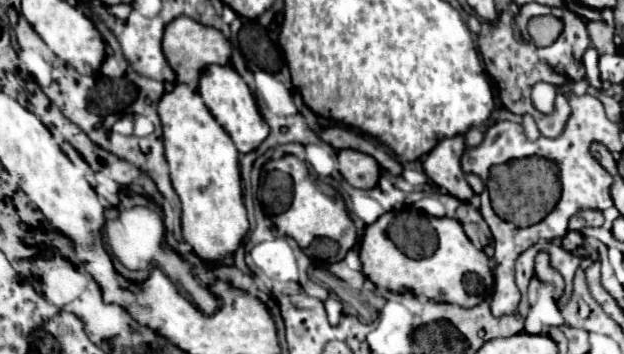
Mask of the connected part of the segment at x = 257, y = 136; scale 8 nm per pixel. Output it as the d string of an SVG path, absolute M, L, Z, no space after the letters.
M209 65L201 73L199 95L203 97L205 105L213 113L213 117L229 133L229 137L233 139L235 147L241 153L255 151L269 135L269 125L261 119L261 113L259 113L259 107L257 107L253 93L249 91L247 83L241 79L241 75L231 65Z

